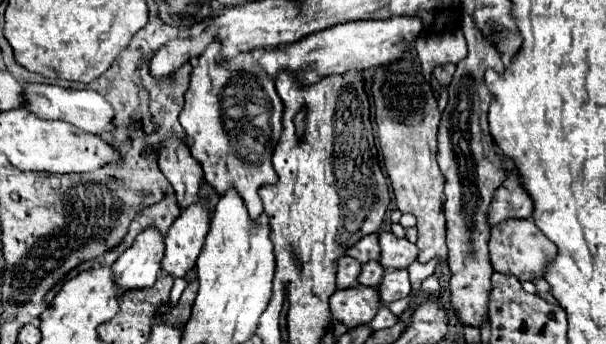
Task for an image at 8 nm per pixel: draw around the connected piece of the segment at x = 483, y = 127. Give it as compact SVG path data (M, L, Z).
M464 16L462 32L468 42L468 56L458 62L454 78L448 86L448 106L442 112L440 130L438 130L438 166L446 178L444 184L444 216L448 226L448 266L452 272L450 278L450 304L456 312L458 322L466 328L482 328L488 318L488 298L490 298L490 256L488 256L488 238L490 224L488 212L494 198L494 192L504 182L504 166L496 154L496 142L488 126L488 108L492 104L492 94L484 82L484 72L488 68L498 74L504 70L502 58L492 48L490 42L482 38L476 30L474 20Z

